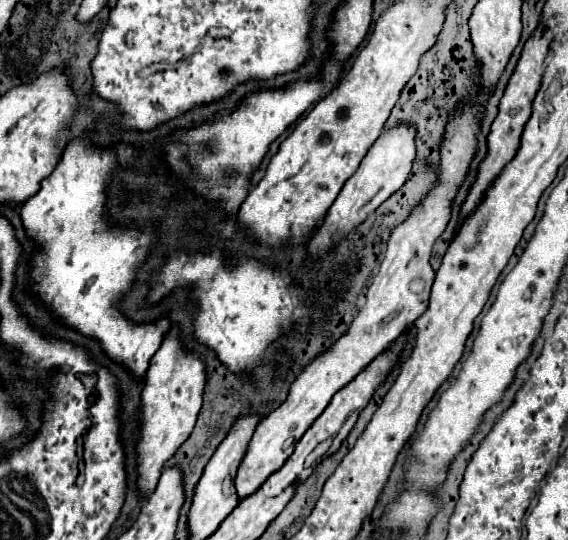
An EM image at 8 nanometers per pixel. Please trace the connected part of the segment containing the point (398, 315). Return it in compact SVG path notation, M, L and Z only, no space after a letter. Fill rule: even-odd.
M474 103L450 119L444 143L440 147L440 177L436 187L428 193L428 197L416 207L416 211L398 225L390 239L386 257L372 279L372 285L366 291L366 305L350 323L348 331L334 341L326 351L316 355L292 381L286 401L274 409L264 421L256 427L256 433L248 445L244 461L236 475L236 491L238 497L252 495L274 471L278 471L284 461L292 455L294 445L306 433L306 429L316 421L316 417L326 409L336 391L340 391L348 381L352 381L380 351L388 347L408 325L412 325L428 307L430 287L434 283L434 269L430 267L430 251L434 241L442 235L448 219L450 205L460 187L468 165L472 161L472 149L476 145L480 107L482 103Z

